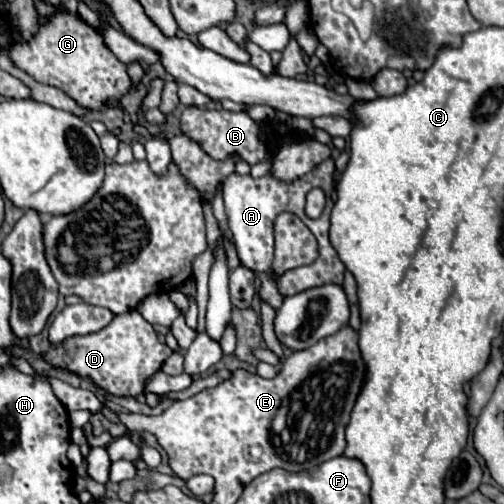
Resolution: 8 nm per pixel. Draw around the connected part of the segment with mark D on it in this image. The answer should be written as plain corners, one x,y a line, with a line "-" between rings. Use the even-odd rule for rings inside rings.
137,310
113,316
113,320
99,332
85,336
69,336
59,344
51,344
43,360
63,372
73,372
83,380
93,382
109,396
137,398
145,394
145,382
161,370
163,362
171,356
169,346
157,340
155,328
141,318

